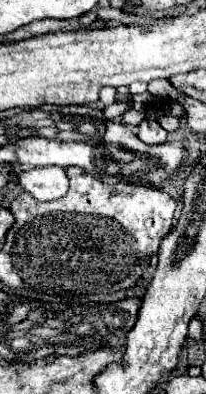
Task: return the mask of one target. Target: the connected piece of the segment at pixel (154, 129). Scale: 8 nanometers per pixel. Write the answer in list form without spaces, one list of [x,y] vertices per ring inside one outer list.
[[[142,120],[138,126],[138,138],[146,144],[162,144],[168,140],[168,132],[160,126],[158,120]]]

